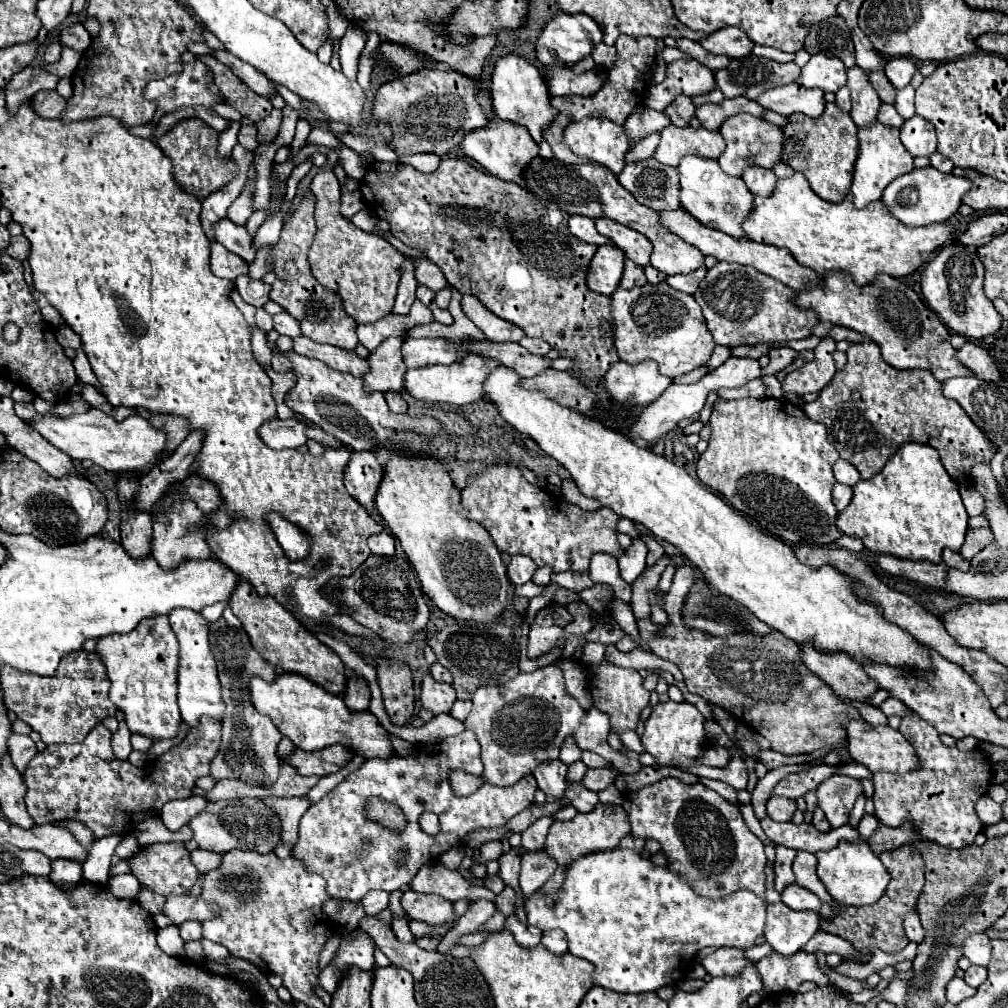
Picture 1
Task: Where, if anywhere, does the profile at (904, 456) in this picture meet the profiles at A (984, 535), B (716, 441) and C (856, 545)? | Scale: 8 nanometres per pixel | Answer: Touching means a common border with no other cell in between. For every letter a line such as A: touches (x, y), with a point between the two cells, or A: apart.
A: touches (964, 538)
B: touches (836, 525)
C: touches (856, 537)

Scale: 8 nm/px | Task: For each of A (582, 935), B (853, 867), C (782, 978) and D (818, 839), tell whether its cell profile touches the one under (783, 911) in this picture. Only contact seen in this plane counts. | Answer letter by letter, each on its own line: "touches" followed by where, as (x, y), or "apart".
A: touches (765, 918)
B: apart
C: touches (786, 955)
D: apart

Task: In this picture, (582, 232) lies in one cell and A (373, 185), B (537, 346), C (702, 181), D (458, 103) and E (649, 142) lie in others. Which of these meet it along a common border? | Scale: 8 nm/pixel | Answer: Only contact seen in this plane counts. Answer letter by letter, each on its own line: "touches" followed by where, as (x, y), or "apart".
A: touches (577, 237)
B: apart
C: apart
D: apart
E: apart

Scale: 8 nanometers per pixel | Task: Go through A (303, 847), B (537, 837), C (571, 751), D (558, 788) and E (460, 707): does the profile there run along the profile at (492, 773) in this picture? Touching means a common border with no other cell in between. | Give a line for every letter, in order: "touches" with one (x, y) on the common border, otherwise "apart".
A: touches (480, 748)
B: apart
C: touches (563, 744)
D: touches (544, 763)
E: touches (470, 709)

